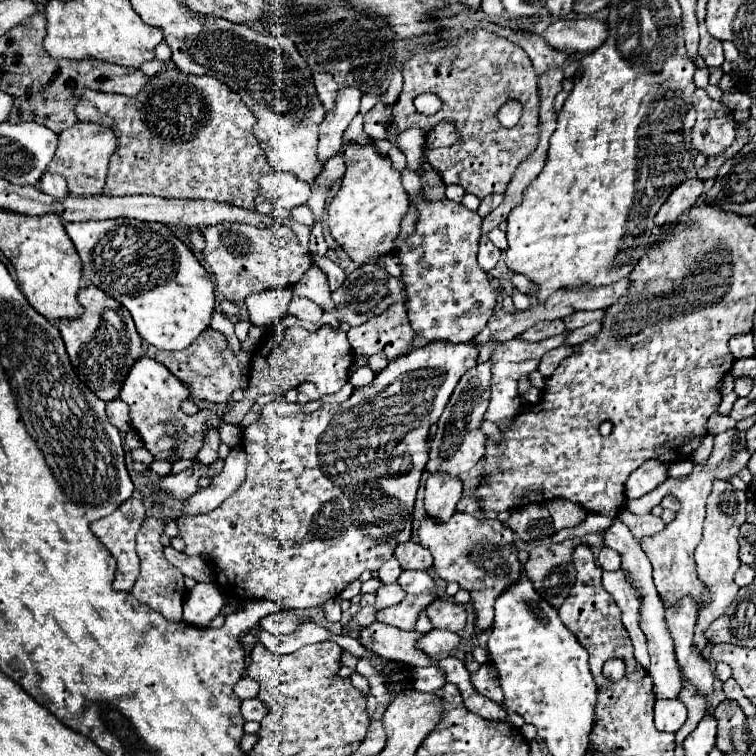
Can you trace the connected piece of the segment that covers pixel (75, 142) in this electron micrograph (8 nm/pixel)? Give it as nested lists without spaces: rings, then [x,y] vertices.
[[[77,122],[75,126],[67,128],[65,132],[59,134],[59,146],[49,162],[49,172],[63,174],[67,178],[69,192],[73,196],[95,196],[101,194],[107,178],[107,166],[109,158],[117,148],[117,138],[115,134],[99,124],[85,124]]]

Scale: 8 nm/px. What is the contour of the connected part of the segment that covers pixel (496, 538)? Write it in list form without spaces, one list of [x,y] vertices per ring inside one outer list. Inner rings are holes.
[[[455,512],[449,522],[441,524],[425,516],[419,530],[419,540],[431,550],[435,564],[433,570],[445,582],[457,582],[463,590],[471,594],[471,602],[477,614],[477,628],[487,632],[493,626],[493,604],[509,584],[521,578],[521,562],[517,560],[517,548],[513,532],[505,528],[499,520],[479,522],[475,516]]]

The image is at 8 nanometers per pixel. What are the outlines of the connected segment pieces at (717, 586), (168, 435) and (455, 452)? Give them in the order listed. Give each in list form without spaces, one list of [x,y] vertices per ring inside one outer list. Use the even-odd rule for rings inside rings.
[[[715,480],[713,482],[713,490],[711,496],[707,498],[707,518],[705,518],[705,530],[703,530],[703,538],[699,542],[699,546],[695,548],[695,562],[697,562],[697,574],[699,578],[709,586],[711,590],[711,602],[705,604],[699,612],[699,620],[697,620],[697,628],[695,628],[695,648],[701,652],[707,646],[707,640],[703,636],[703,632],[707,630],[707,626],[721,616],[729,604],[733,602],[739,586],[735,584],[733,576],[737,572],[737,568],[741,566],[739,562],[739,544],[737,544],[737,536],[739,536],[739,528],[745,522],[745,492],[739,492],[733,488],[731,482],[727,480]]]
[[[149,356],[139,358],[129,376],[123,382],[119,398],[129,406],[129,418],[133,430],[141,436],[143,446],[153,454],[155,460],[181,460],[189,458],[195,460],[199,448],[203,446],[205,432],[209,428],[221,426],[221,416],[217,416],[211,410],[199,410],[193,416],[187,416],[179,410],[179,404],[189,398],[189,386],[175,378],[163,364],[155,362]]]
[[[491,360],[473,366],[461,376],[443,416],[437,422],[439,430],[431,440],[427,472],[445,472],[449,476],[461,476],[463,472],[469,472],[483,458],[485,434],[481,432],[481,422],[485,408],[489,406],[489,380],[491,380]]]

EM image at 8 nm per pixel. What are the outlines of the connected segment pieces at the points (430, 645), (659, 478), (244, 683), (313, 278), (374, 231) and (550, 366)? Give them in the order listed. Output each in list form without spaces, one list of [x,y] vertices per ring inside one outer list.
[[[431,630],[417,642],[417,648],[421,648],[421,652],[433,656],[433,654],[455,650],[459,640],[461,640],[459,634],[453,634],[449,630]]]
[[[647,460],[627,480],[627,498],[641,498],[663,484],[667,478],[667,466],[659,460]]]
[[[243,676],[237,684],[235,684],[235,694],[241,698],[241,700],[247,700],[247,698],[257,698],[257,692],[259,692],[259,684],[249,678],[249,676]]]
[[[317,266],[309,268],[309,272],[305,272],[305,276],[293,286],[293,294],[313,300],[325,312],[331,310],[333,300],[331,300],[331,294],[329,294],[329,282],[327,282],[325,272],[321,268],[317,268]]]
[[[347,144],[345,146],[345,164],[347,164],[347,172],[341,180],[341,188],[339,188],[337,196],[329,204],[327,222],[329,222],[329,230],[331,230],[333,238],[341,239],[344,251],[351,260],[361,266],[393,252],[393,240],[397,238],[403,216],[407,214],[409,196],[401,184],[401,174],[397,170],[393,170],[391,160],[381,156],[377,152],[377,148],[373,148],[373,144],[367,144],[367,146]]]
[[[559,346],[559,348],[555,348],[555,350],[551,350],[551,352],[547,352],[541,360],[539,360],[539,372],[543,374],[543,376],[551,376],[553,372],[555,372],[555,368],[559,366],[559,362],[563,360],[563,358],[567,358],[571,354],[571,346]]]

